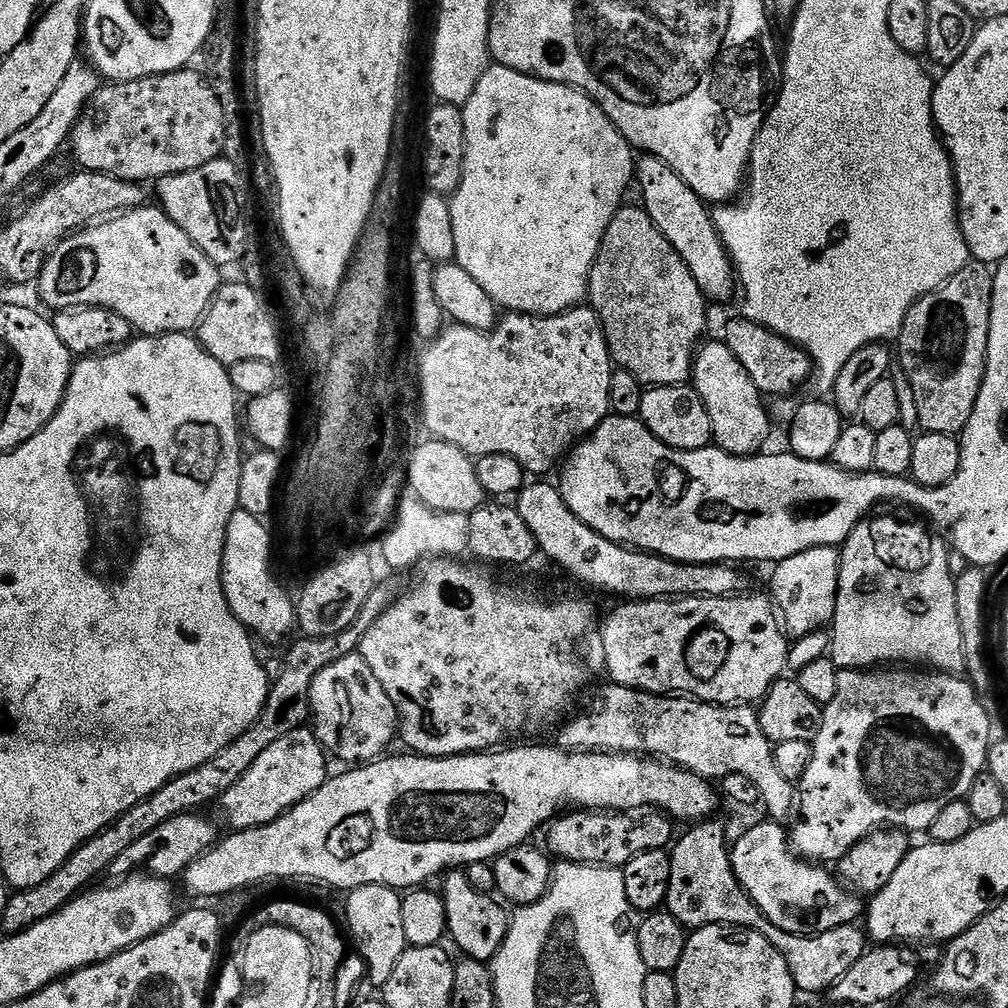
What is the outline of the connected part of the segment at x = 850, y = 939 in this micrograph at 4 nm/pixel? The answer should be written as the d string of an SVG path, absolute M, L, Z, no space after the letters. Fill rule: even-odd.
M709 818L689 828L692 829L681 840L679 837L675 841L670 852L672 869L666 901L667 911L678 918L685 929L695 930L705 928L707 924L722 924L762 934L762 938L771 942L786 958L791 976L801 993L829 991L838 978L848 973L851 966L864 956L868 949L868 938L859 925L844 924L809 937L792 935L774 926L761 914L756 903L738 882L732 869L729 845L724 845L723 826L716 818Z

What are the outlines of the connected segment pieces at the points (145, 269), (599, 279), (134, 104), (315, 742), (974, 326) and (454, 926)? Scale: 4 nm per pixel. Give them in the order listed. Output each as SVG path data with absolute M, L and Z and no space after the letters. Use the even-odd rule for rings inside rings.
M159 206L130 208L103 222L73 232L48 255L44 269L40 271L38 287L40 296L52 310L70 306L98 306L122 314L137 333L144 336L167 336L169 332L191 333L199 325L212 305L216 291L220 289L221 269Z
M621 207L602 238L598 258L588 279L590 306L600 316L608 353L617 369L634 374L644 386L684 386L691 381L699 336L708 324L708 312L704 309L706 298L700 292L698 282L694 282L694 274L690 274L686 262L678 258L678 250L666 242L643 207L628 207Z
M191 67L141 80L108 82L97 90L90 110L77 121L71 146L83 171L101 172L119 180L158 182L163 176L198 170L206 162L221 159L222 102L204 75Z
M305 726L286 734L286 738L278 738L278 742L273 742L254 761L254 766L250 766L250 770L246 770L246 774L242 774L226 794L222 794L218 801L221 818L229 824L232 832L274 822L282 813L310 798L310 794L328 781L328 760L329 753L320 745L320 739L311 727Z
M970 262L954 278L950 278L938 290L929 296L923 296L913 304L904 319L904 325L898 337L898 364L909 376L910 385L914 388L914 397L918 406L919 427L924 432L946 434L959 437L964 431L970 414L974 414L974 402L978 390L984 381L986 358L988 357L988 339L990 338L990 310L992 309L992 281L994 272L987 264Z
M449 871L443 880L442 895L448 919L447 935L450 940L452 936L453 942L464 951L463 955L467 959L491 962L508 933L510 916L507 911L504 913L505 905L495 904L489 893L474 890L471 879L463 871Z

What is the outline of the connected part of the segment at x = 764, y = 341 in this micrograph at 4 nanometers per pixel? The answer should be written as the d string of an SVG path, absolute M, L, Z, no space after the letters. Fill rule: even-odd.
M737 318L725 326L722 339L726 346L730 346L734 358L742 362L746 374L754 378L754 386L758 386L765 397L788 396L798 391L807 380L809 383L813 375L812 358L800 345L792 343L785 336L779 336L777 332L771 332L761 324Z

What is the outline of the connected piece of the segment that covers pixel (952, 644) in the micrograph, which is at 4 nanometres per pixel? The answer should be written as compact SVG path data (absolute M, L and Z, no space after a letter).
M875 516L862 521L839 549L840 573L836 613L830 625L830 659L841 670L900 666L905 660L908 666L927 666L949 674L963 673L966 665L962 626L958 626L958 606L954 603L956 577L950 574L945 541L940 538L932 540L931 534L912 520L899 520L896 516Z

